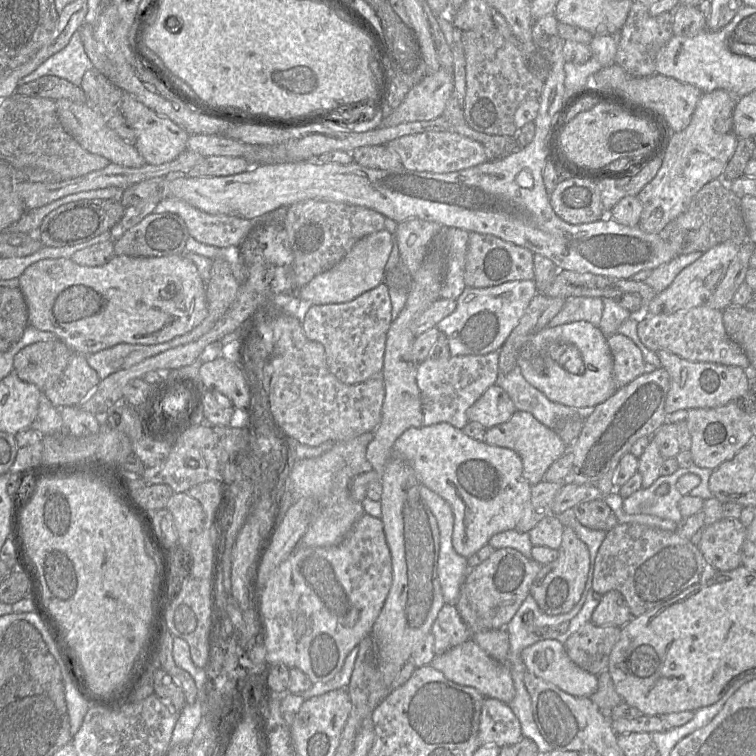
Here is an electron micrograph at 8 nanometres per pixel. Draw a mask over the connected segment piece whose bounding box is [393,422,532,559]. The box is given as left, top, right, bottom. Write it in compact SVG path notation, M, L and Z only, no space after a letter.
M442 422L431 426L422 426L420 428L409 428L395 441L393 446L393 456L406 461L414 469L423 486L428 487L449 503L454 515L454 530L452 534L453 547L459 555L467 559L479 551L484 545L488 544L490 538L495 534L515 529L530 505L532 485L523 477L523 464L521 457L512 449L492 446L485 441L483 442L470 438L463 432L463 430L457 429L449 423Z

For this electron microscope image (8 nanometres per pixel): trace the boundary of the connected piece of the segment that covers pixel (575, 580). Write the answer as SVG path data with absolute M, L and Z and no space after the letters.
M564 527L562 543L557 549L558 558L541 567L530 588L530 595L547 615L561 615L570 612L581 599L588 579L590 553L587 545L569 527Z

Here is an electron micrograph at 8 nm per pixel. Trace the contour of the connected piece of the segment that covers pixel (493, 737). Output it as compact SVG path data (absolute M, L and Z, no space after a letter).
M485 697L478 733L480 746L496 745L503 748L518 743L522 738L519 720L509 705Z

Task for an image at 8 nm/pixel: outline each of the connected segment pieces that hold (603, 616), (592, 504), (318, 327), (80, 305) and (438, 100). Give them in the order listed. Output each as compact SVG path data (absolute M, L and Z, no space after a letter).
M609 591L601 596L590 622L596 626L623 627L631 619L632 615L624 596L618 591Z
M604 498L586 500L576 505L572 512L585 527L593 530L610 531L617 524L617 518Z
M382 282L352 301L305 306L301 311L304 334L325 348L330 372L345 384L362 383L381 374L389 328L393 322L389 287Z
M182 254L161 257L114 255L109 262L96 267L79 265L70 258L45 259L28 267L18 279L19 289L23 293L27 303L29 326L37 328L38 330L52 332L59 340L65 342L75 354L82 354L85 356L111 348L121 343L155 345L168 342L175 337L189 333L208 316L206 283L201 277L197 266Z
M440 67L437 72L426 75L419 83L411 87L401 104L381 120L379 127L432 120L441 116L453 89L452 71Z

